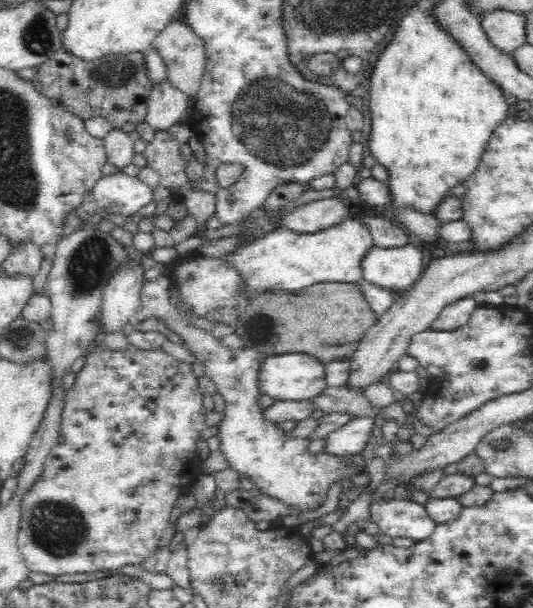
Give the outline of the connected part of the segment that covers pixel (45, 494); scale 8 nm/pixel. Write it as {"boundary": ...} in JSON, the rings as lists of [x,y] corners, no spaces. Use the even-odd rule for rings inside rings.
{"boundary":[[[92,345],[86,351],[85,356],[87,362],[77,373],[75,383],[66,395],[60,431],[62,441],[48,455],[39,479],[22,495],[17,541],[18,550],[25,559],[25,564],[30,572],[62,575],[111,569],[115,573],[124,565],[142,563],[146,557],[157,550],[166,526],[170,523],[170,512],[172,507],[176,505],[176,499],[189,492],[193,483],[194,462],[202,462],[203,459],[200,453],[196,451],[196,441],[200,438],[202,431],[208,427],[206,424],[208,411],[203,407],[203,396],[206,393],[202,389],[203,386],[199,384],[199,380],[194,376],[191,363],[178,361],[162,350],[141,350],[134,346],[130,346],[124,351],[112,351],[105,345],[101,348]]]}

